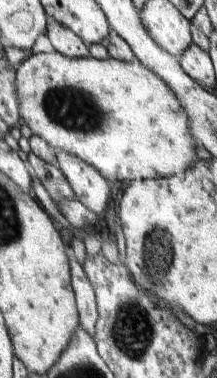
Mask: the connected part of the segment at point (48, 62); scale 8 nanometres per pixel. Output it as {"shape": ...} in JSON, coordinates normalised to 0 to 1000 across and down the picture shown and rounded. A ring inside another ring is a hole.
{"shape":[[[267,135],[230,140],[171,140],[134,148],[74,177],[74,254],[83,254],[83,291],[97,307],[97,325],[115,325],[152,354],[175,354],[203,365],[230,386],[258,399],[313,402],[387,423],[470,458],[498,481],[627,481],[627,476],[733,474],[779,466],[839,466],[894,429],[922,418],[908,413],[908,394],[922,394],[926,378],[885,360],[880,325],[866,323],[866,302],[829,280],[811,249],[774,233],[774,222],[747,206],[719,201],[719,190],[682,185],[645,159],[544,159],[498,153],[461,159],[424,148],[396,153],[313,153]]]}

